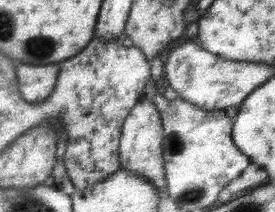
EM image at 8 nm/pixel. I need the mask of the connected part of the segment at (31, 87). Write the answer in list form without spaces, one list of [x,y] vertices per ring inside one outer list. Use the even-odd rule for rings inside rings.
[[[62,63],[54,65],[28,65],[19,67],[19,82],[23,96],[29,101],[44,105],[55,92],[63,71]]]

